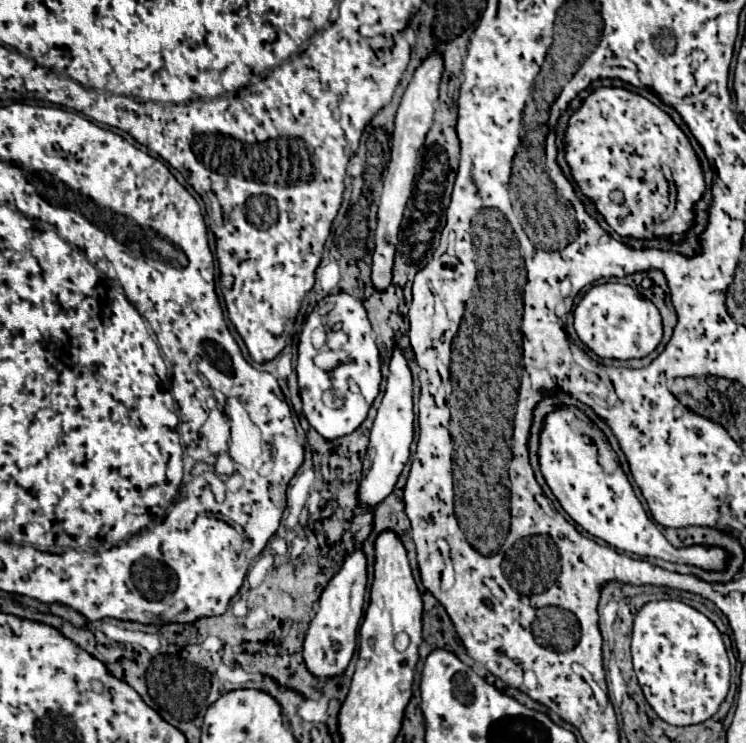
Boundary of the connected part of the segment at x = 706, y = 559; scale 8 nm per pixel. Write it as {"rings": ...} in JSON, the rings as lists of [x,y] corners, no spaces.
{"rings":[[[558,408],[556,412],[546,416],[544,430],[540,434],[540,466],[542,474],[552,488],[554,496],[560,500],[562,508],[572,516],[574,522],[578,522],[584,530],[588,530],[592,536],[608,542],[610,546],[634,552],[638,556],[654,556],[670,562],[682,562],[682,564],[694,564],[704,570],[722,570],[726,566],[728,554],[722,548],[702,548],[702,546],[690,546],[690,548],[674,548],[660,528],[648,520],[640,500],[636,498],[628,478],[622,467],[606,474],[602,466],[596,460],[596,448],[592,446],[590,438],[576,434],[570,424],[577,420],[592,422],[576,408]]]}

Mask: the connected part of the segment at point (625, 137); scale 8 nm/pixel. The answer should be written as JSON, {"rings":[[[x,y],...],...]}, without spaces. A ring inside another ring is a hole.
{"rings":[[[596,88],[570,116],[564,132],[564,146],[574,182],[580,192],[594,202],[596,210],[618,236],[638,240],[668,238],[672,244],[686,238],[686,232],[694,226],[694,206],[704,196],[706,182],[690,138],[662,108],[628,88]],[[614,190],[624,192],[622,204],[614,204],[610,200]]]}

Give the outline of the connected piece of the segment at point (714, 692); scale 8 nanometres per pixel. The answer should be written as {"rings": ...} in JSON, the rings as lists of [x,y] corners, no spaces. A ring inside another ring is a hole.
{"rings":[[[678,600],[648,602],[640,608],[632,626],[632,662],[648,704],[672,726],[706,722],[718,712],[730,688],[730,662],[720,630],[702,612]]]}

